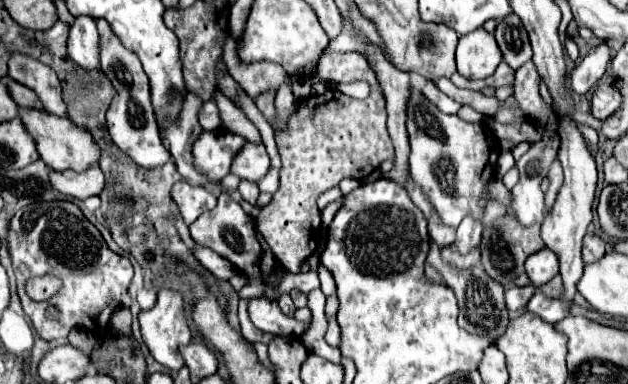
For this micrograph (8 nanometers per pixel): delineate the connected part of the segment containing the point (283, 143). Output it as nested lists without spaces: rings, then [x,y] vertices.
[[[373,70],[365,74],[365,80],[371,84],[369,98],[355,100],[329,88],[323,96],[301,100],[299,108],[289,116],[285,130],[275,128],[277,150],[281,156],[279,190],[273,194],[269,206],[261,210],[255,224],[285,270],[299,272],[299,266],[319,246],[321,212],[317,208],[317,198],[335,188],[343,178],[365,180],[383,160],[395,158],[387,134],[385,96]]]

